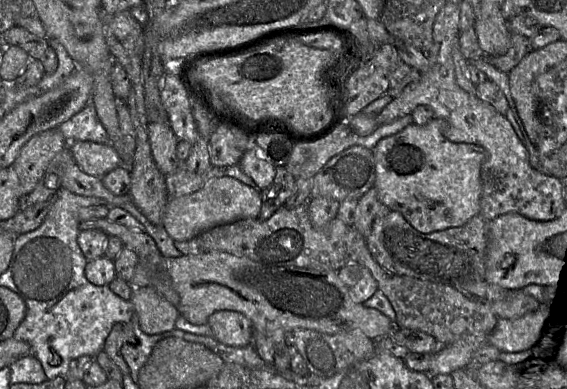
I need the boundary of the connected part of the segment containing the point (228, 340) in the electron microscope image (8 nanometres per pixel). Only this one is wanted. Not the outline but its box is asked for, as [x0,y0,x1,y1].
[208,310,252,347]

